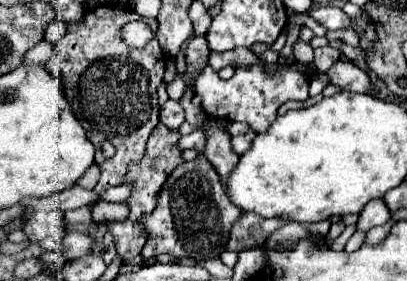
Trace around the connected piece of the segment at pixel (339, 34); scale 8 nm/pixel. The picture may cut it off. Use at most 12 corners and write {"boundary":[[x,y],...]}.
{"boundary":[[352,27],[328,31],[328,41],[341,40],[353,47],[359,47],[360,36]]}

